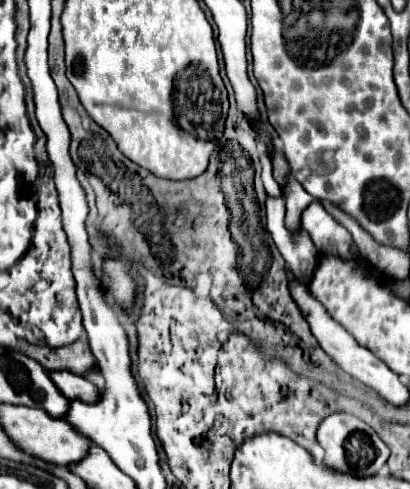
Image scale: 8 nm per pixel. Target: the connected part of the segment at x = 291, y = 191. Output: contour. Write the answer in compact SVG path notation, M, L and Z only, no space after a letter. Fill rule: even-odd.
M288 179L284 199L286 199L286 225L288 225L288 229L300 229L300 213L302 213L302 209L306 209L306 205L310 205L310 201L314 201L314 197L308 195L298 181Z

